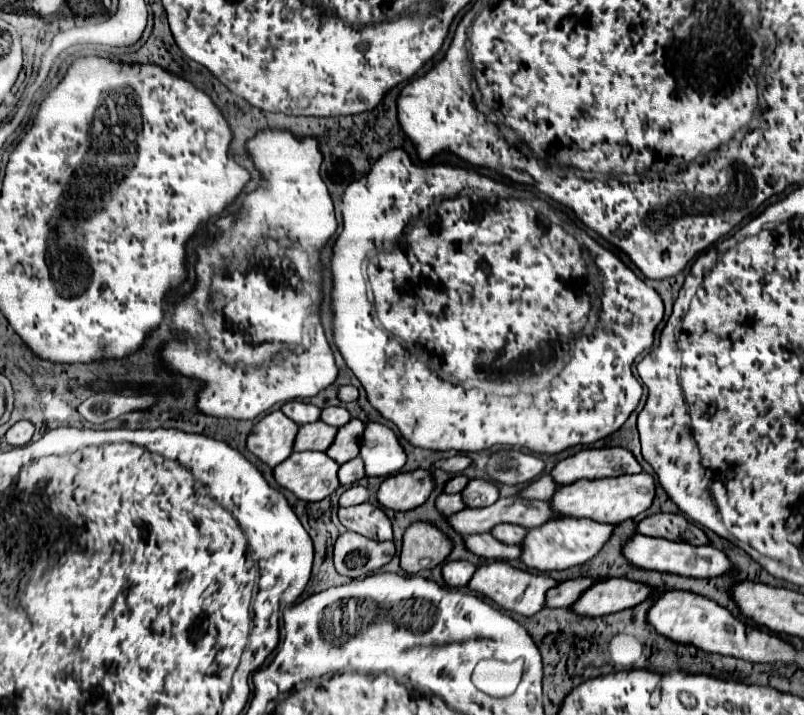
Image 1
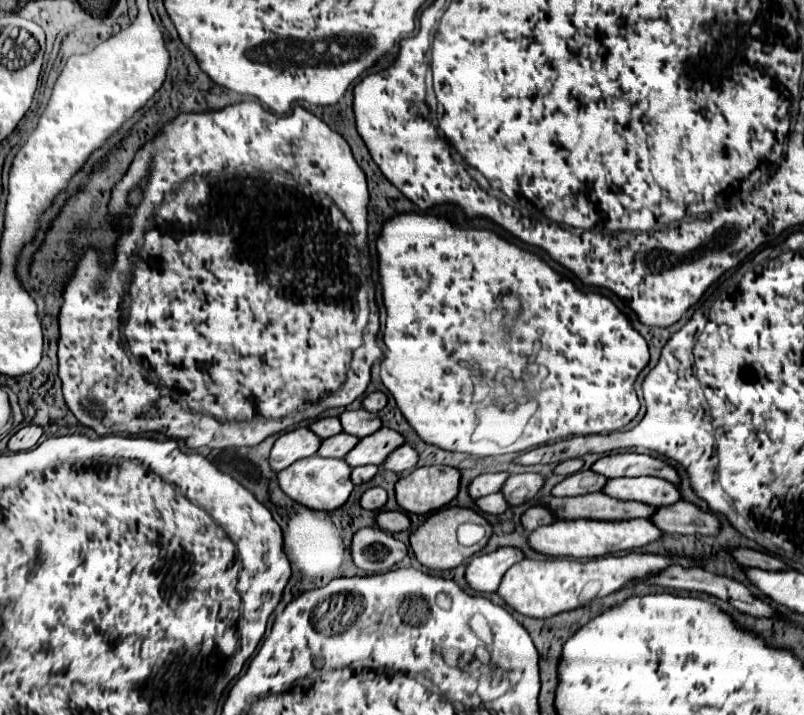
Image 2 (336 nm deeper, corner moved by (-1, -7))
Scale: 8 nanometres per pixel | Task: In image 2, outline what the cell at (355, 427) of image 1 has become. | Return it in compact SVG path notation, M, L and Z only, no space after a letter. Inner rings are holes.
M381 428L379 432L373 432L371 436L363 438L347 456L345 462L351 468L357 466L365 466L365 464L375 464L381 466L385 462L385 458L399 446L403 446L405 440L399 432L391 430L391 428Z

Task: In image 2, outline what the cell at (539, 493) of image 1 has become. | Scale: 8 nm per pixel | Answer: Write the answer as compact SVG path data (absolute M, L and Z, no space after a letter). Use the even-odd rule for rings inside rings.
M579 470L571 476L567 476L563 482L559 482L553 488L553 496L581 496L603 490L607 484L607 478L593 472L593 470Z

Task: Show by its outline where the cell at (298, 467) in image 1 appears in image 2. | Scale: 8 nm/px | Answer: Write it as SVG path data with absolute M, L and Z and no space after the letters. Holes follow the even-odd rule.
M315 454L315 456L303 458L303 460L287 466L285 470L281 470L279 486L291 500L295 500L311 510L337 510L349 500L351 490L353 490L351 466L347 466L345 460L321 458Z

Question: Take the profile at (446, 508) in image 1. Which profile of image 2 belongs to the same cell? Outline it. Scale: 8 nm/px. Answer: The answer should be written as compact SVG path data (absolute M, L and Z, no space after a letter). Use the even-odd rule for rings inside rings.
M501 492L479 498L479 500L477 500L477 506L479 506L479 510L485 512L485 514L503 514L503 512L509 508L509 504L507 504L507 500L505 500L505 496L503 496Z

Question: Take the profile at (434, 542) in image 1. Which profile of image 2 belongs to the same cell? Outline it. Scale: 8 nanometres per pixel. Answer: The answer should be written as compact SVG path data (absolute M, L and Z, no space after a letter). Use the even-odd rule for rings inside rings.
M445 506L437 512L433 512L413 534L411 534L411 548L417 556L417 560L431 568L431 570L451 570L459 564L463 564L467 558L471 558L475 552L479 552L479 546L461 546L457 542L457 528L463 522L473 522L473 520L481 520L479 512L473 508L461 508L461 506Z

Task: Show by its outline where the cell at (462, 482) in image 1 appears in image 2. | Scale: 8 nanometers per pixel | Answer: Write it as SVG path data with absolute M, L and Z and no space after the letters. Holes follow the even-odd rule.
M495 472L495 474L481 474L477 476L471 486L469 486L469 494L473 500L477 498L483 498L483 496L489 496L489 494L495 494L503 488L505 480L509 478L509 472Z

